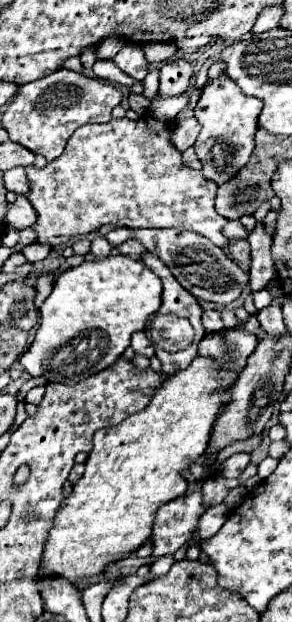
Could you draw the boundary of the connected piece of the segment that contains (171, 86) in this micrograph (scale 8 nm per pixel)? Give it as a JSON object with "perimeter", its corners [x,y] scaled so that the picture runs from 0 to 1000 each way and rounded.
{"perimeter":[[[596,92],[548,111],[548,153],[596,156],[630,150],[664,121],[664,105],[637,92]]]}

